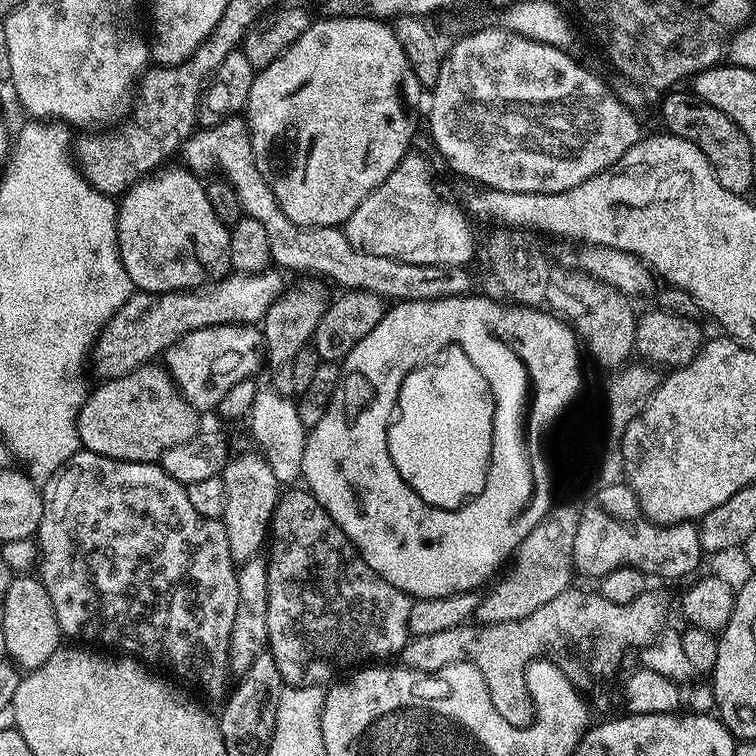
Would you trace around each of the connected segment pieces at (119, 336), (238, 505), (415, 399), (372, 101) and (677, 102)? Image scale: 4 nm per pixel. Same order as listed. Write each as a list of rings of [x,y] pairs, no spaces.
[[[242,272],[187,292],[133,291],[132,296],[110,318],[94,345],[96,372],[100,378],[126,374],[141,364],[163,357],[170,345],[199,328],[218,324],[251,324],[263,321],[266,310],[284,291],[281,273]]]
[[[259,451],[233,455],[224,465],[223,478],[226,482],[226,510],[222,523],[226,530],[232,563],[239,566],[245,560],[255,560],[261,555],[270,536],[272,511],[278,499],[278,485],[274,470]]]
[[[449,344],[447,348],[439,353],[439,356],[440,360],[433,359],[431,362],[421,363],[420,367],[415,368],[402,382],[398,411],[395,413],[392,423],[388,426],[388,449],[398,474],[402,474],[405,482],[430,506],[435,508],[460,508],[463,504],[473,500],[478,494],[482,494],[484,489],[484,483],[488,477],[488,464],[492,461],[492,427],[494,426],[496,403],[486,378],[482,378],[482,373],[476,369],[474,362],[470,362],[470,358],[466,358],[466,354],[459,346]]]
[[[341,16],[339,18],[317,19],[270,66],[259,69],[254,78],[254,86],[250,86],[250,98],[246,109],[246,123],[248,130],[252,134],[252,149],[256,155],[256,162],[265,173],[271,174],[270,183],[272,193],[278,202],[278,206],[294,222],[303,228],[334,228],[343,226],[358,210],[358,206],[370,193],[402,162],[402,158],[409,155],[412,139],[416,136],[416,107],[420,104],[422,89],[418,78],[414,78],[414,70],[410,70],[410,62],[402,50],[402,46],[396,37],[396,29],[391,23],[377,20],[371,16]]]
[[[669,91],[665,95],[668,97],[660,104],[660,116],[664,119],[665,126],[668,127],[665,129],[671,135],[681,136],[694,142],[694,146],[698,146],[698,150],[702,150],[702,154],[706,154],[718,182],[722,182],[722,186],[726,186],[726,190],[739,196],[751,193],[754,149],[750,146],[744,131],[730,117],[722,114],[722,110],[718,110],[702,100],[697,100],[695,95],[689,94],[687,91],[685,91],[686,93],[680,91]]]

